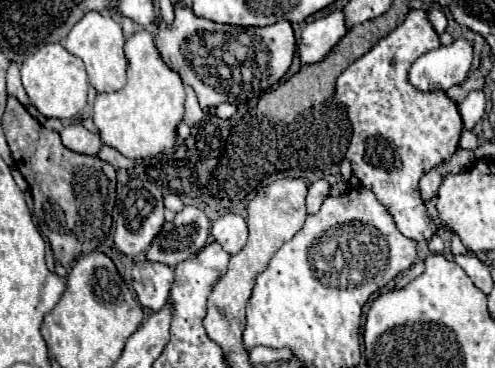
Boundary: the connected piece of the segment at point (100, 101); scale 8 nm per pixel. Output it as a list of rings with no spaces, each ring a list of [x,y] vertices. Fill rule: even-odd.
[[[148,30],[134,32],[126,44],[124,54],[132,68],[122,90],[112,94],[98,94],[94,100],[94,124],[100,128],[104,144],[116,148],[128,158],[150,158],[174,148],[178,138],[178,124],[184,118],[184,84],[178,72],[160,60],[154,34]]]

